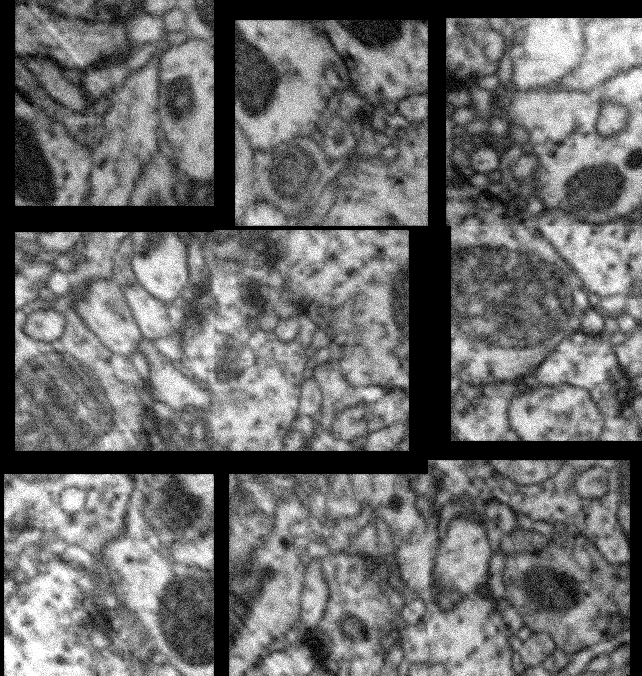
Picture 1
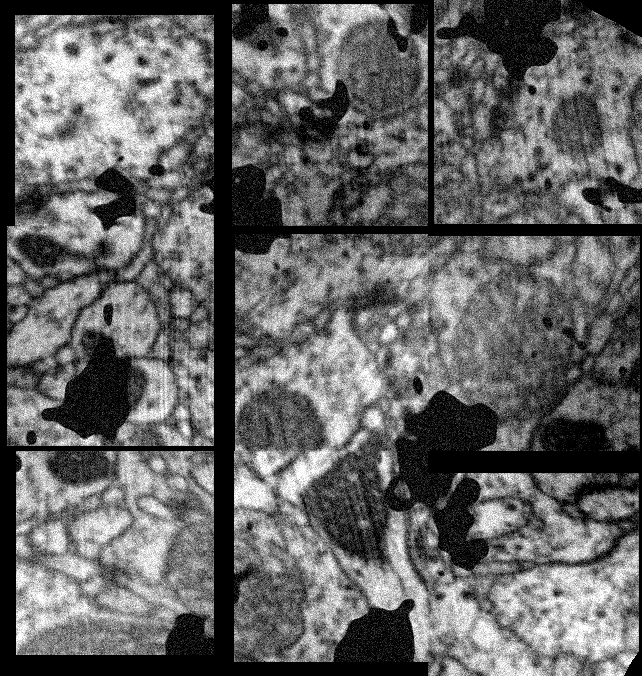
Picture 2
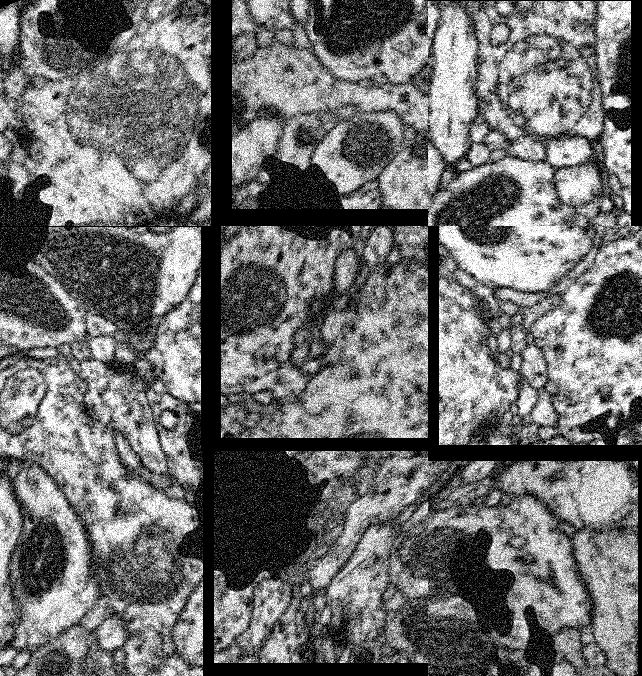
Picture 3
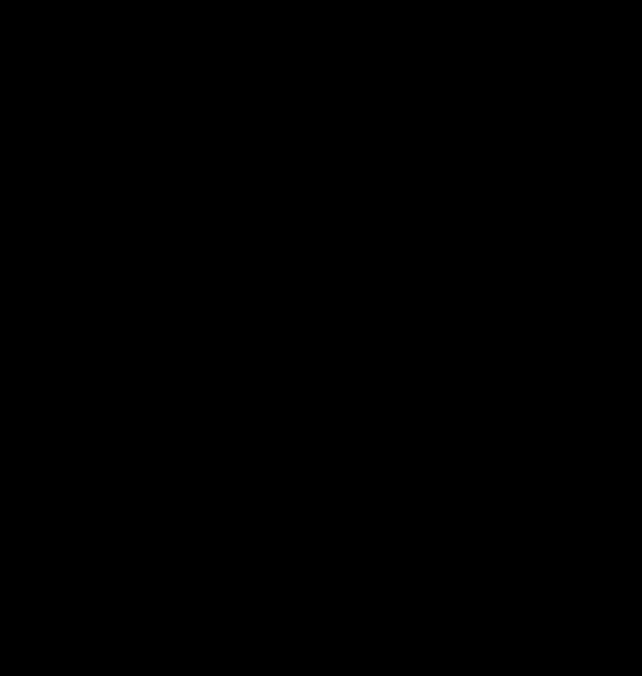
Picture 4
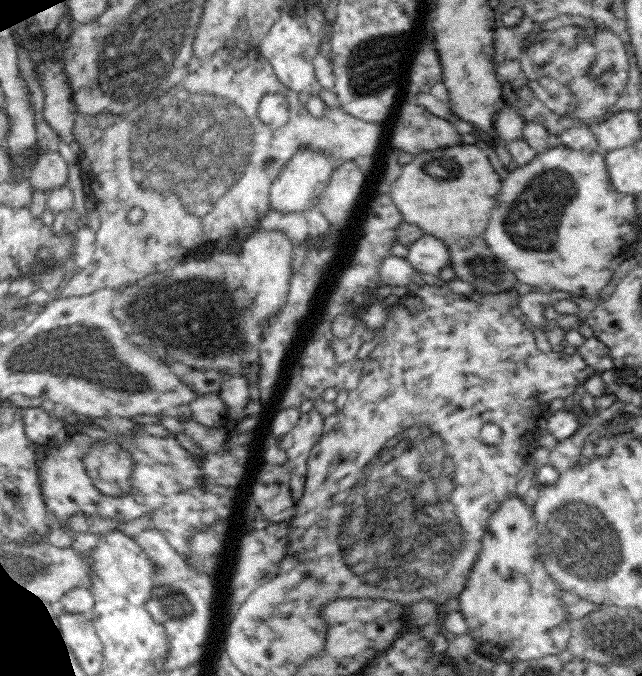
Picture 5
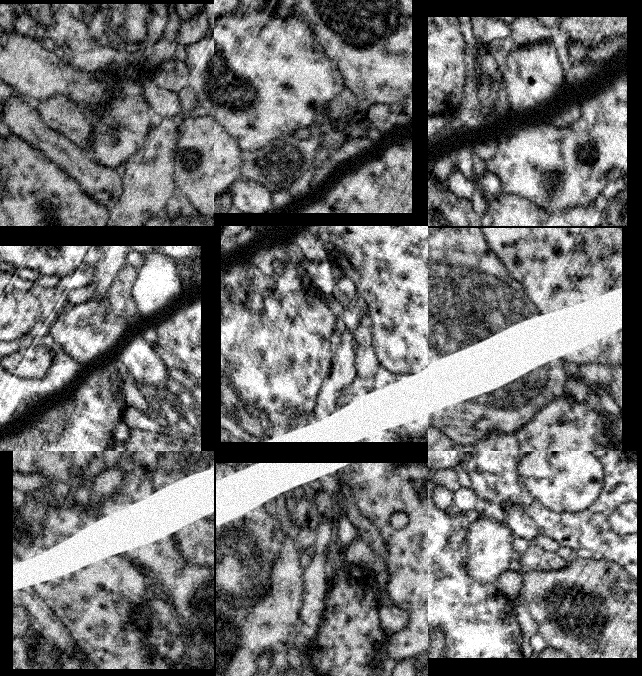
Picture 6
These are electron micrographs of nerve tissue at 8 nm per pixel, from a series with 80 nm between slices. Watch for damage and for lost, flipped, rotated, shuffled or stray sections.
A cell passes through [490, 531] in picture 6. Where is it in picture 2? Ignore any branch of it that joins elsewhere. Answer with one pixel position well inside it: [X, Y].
[596, 434]

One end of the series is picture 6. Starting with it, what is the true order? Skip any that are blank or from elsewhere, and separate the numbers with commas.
6, 1, 5, 3, 2

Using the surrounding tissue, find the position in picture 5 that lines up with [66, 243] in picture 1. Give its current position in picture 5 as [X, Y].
[355, 105]

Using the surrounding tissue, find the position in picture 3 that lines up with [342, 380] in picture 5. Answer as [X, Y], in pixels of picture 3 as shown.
[282, 385]

